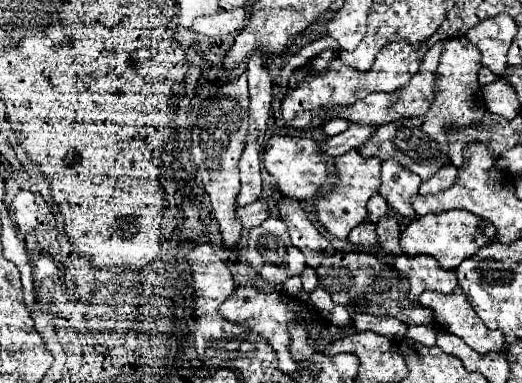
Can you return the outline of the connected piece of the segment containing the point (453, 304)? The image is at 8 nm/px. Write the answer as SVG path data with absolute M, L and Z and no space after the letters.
M457 286L457 290L449 292L449 294L441 294L441 292L435 292L435 290L425 290L421 296L419 296L419 302L427 308L431 308L435 312L435 320L449 332L449 334L455 334L459 338L465 340L467 346L471 346L475 352L479 352L481 356L489 354L489 352L503 352L505 346L503 346L503 334L501 330L489 330L481 318L475 314L473 306L469 304L469 300L465 298L461 286Z

